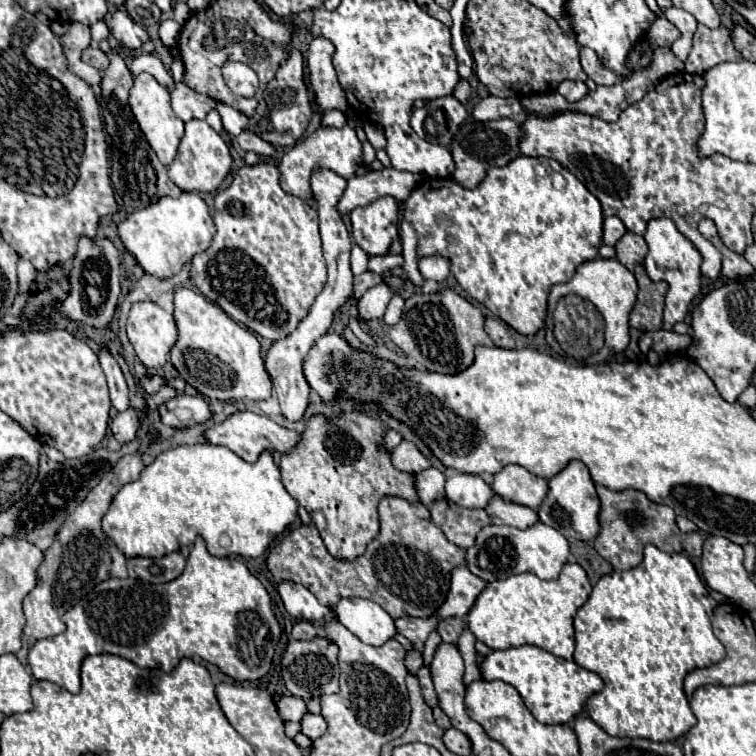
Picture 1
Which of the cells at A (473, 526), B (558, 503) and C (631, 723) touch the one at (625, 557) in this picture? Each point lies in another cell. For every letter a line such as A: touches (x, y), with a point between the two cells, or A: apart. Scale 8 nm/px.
A: apart
B: touches (597, 513)
C: touches (642, 556)

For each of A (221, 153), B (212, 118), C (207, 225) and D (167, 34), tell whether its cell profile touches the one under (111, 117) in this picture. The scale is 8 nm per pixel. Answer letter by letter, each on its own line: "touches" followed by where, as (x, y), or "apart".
A: touches (172, 180)
B: apart
C: touches (157, 201)
D: apart

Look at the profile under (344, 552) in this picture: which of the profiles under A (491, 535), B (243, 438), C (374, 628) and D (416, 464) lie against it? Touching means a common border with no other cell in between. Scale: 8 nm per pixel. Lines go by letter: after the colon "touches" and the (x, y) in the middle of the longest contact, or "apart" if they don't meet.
A: apart
B: touches (293, 445)
C: apart
D: touches (398, 468)

